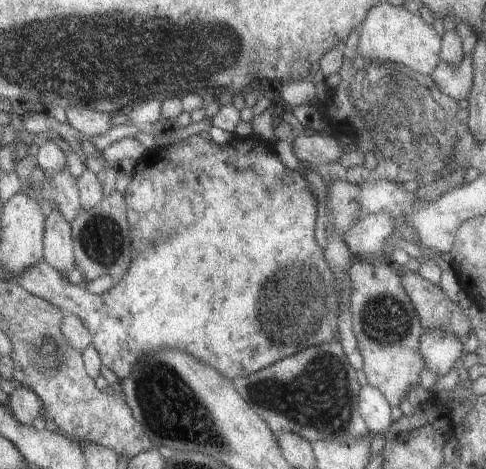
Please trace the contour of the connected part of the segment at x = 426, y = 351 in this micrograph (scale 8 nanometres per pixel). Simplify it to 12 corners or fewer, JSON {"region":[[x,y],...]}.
{"region":[[425,330],[419,354],[425,368],[445,376],[461,354],[461,340]]}

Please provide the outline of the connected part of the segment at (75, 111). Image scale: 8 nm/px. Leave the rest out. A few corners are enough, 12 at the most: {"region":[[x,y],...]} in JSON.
{"region":[[73,106],[67,122],[87,138],[103,136],[111,128],[111,114]]}

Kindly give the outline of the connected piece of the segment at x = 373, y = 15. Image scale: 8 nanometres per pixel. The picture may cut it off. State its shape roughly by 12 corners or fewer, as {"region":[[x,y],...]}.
{"region":[[403,6],[365,14],[357,52],[429,76],[441,36]]}

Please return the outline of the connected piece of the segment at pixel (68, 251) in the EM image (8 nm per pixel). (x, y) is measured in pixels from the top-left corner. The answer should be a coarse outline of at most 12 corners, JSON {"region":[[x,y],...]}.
{"region":[[53,206],[45,218],[43,262],[65,276],[75,268],[71,222]]}

